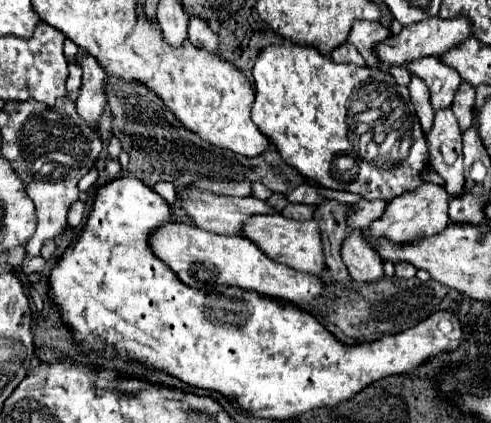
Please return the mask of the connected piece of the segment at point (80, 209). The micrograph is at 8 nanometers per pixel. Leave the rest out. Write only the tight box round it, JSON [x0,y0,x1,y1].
[68,202,84,228]

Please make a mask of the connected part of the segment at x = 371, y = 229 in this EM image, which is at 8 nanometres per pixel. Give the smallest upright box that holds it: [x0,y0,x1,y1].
[366,182,450,242]

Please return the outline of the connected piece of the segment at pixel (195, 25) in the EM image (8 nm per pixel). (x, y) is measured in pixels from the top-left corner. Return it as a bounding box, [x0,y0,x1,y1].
[188,18,218,54]

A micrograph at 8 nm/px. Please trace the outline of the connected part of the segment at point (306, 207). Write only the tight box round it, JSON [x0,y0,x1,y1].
[282,204,316,220]

